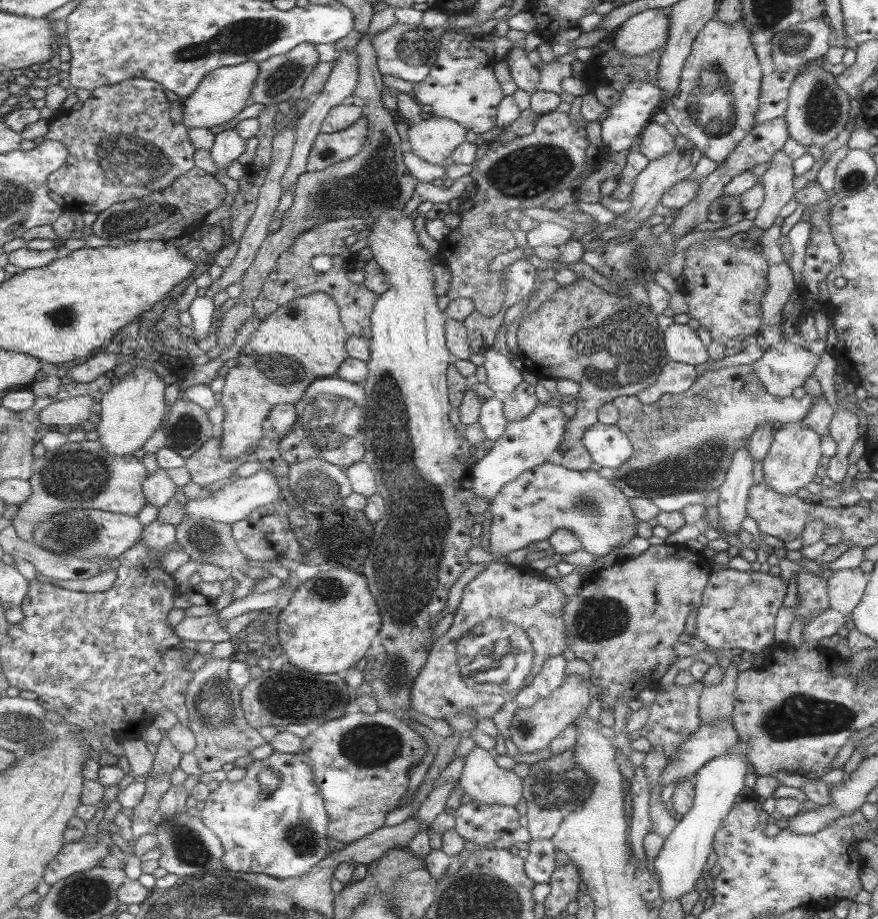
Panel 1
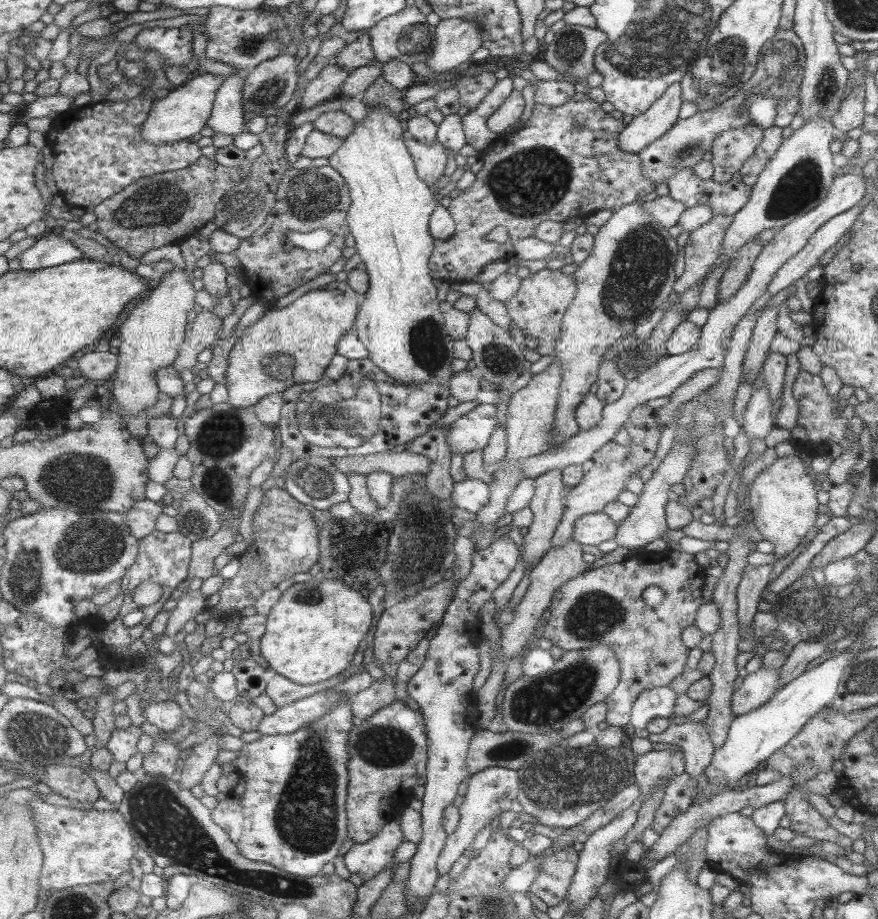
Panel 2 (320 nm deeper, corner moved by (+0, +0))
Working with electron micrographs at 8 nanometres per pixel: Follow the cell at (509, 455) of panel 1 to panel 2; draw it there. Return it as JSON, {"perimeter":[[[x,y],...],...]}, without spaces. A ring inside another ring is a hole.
{"perimeter":[[[467,478],[454,484],[452,501],[457,508],[477,514],[490,502],[492,491],[490,485],[478,479]]]}

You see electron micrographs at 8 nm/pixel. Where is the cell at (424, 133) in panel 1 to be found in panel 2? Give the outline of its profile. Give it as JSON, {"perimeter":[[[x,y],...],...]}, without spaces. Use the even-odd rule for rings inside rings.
{"perimeter":[[[410,134],[407,135],[406,144],[416,162],[416,170],[420,174],[421,180],[429,187],[446,175],[449,152],[444,145],[439,142],[423,144]]]}

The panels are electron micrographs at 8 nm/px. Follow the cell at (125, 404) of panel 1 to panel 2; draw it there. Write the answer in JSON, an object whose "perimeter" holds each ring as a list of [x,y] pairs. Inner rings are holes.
{"perimeter":[[[174,267],[166,273],[160,280],[158,286],[151,291],[148,297],[145,297],[129,314],[126,320],[119,327],[119,333],[122,336],[118,357],[120,358],[119,368],[111,381],[112,394],[115,401],[123,410],[123,414],[137,416],[139,412],[153,406],[161,394],[158,382],[156,381],[156,372],[160,368],[168,367],[173,364],[179,356],[179,348],[184,343],[187,335],[187,314],[195,308],[195,296],[197,290],[193,288],[192,278],[185,269]]]}

